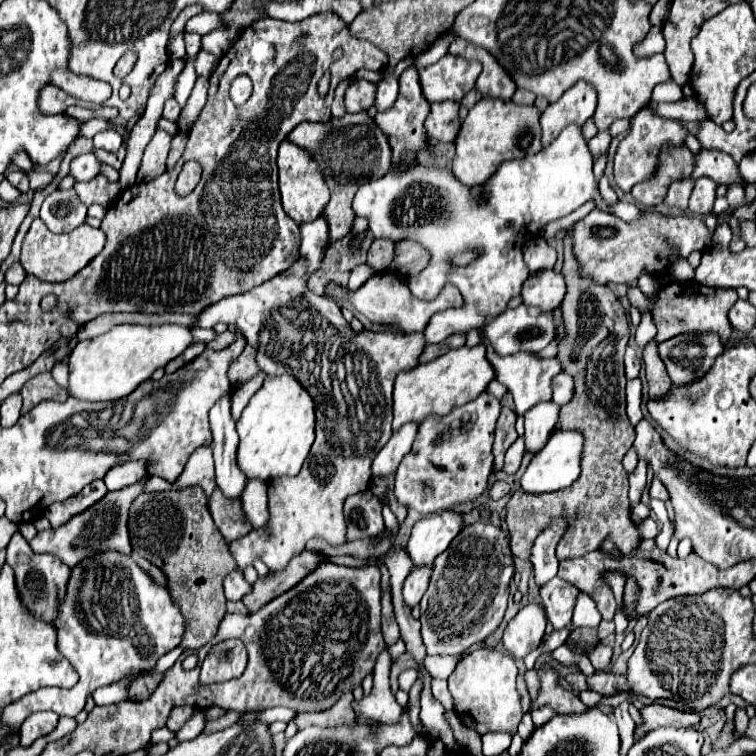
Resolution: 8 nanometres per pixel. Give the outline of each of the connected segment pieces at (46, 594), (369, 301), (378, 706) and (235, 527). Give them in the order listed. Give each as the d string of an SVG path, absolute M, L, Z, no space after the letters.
M15 532L9 546L7 546L7 564L15 572L17 590L23 600L23 604L33 612L37 618L53 624L53 616L57 616L57 600L61 592L65 592L65 580L69 580L69 566L65 566L57 556L53 554L33 554L29 548L29 542Z
M383 270L379 274L375 274L373 278L367 280L365 286L361 286L357 292L351 290L343 290L339 286L335 286L335 294L347 302L351 302L363 316L367 316L371 322L381 322L381 324L397 324L403 332L423 332L431 320L433 314L443 312L447 308L459 308L463 306L463 298L459 294L459 290L453 284L445 284L443 290L439 292L439 296L431 302L427 300L419 300L411 294L407 278L401 276L401 272L393 272L393 270Z
M383 648L383 652L377 656L375 662L375 684L371 694L363 696L359 702L351 702L351 708L361 718L379 720L385 724L395 724L403 712L403 708L397 704L391 688L389 688L389 668L391 668L391 656L389 650Z
M215 488L215 492L209 498L209 512L211 512L217 528L229 542L233 542L253 530L253 526L245 518L241 500L227 500L219 488Z

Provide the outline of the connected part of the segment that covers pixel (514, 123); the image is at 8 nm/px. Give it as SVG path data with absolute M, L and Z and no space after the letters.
M481 98L463 120L463 128L457 136L457 154L453 160L453 176L463 186L475 186L487 182L505 160L525 158L537 154L541 146L541 112L537 106L505 102L501 98Z

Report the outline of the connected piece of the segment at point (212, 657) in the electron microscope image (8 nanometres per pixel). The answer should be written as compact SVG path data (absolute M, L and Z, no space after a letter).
M227 640L219 646L213 646L205 662L201 664L201 684L225 682L239 678L247 666L247 650L241 640Z

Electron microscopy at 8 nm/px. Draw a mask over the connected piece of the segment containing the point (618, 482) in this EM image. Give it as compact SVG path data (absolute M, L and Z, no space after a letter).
M573 232L565 234L563 244L565 244L563 276L567 280L567 296L561 304L561 312L563 312L567 336L559 344L557 358L561 360L561 364L565 364L563 370L569 372L575 380L575 396L569 404L561 406L559 424L563 430L577 430L585 436L585 448L583 448L583 458L581 458L581 476L577 478L577 482L571 488L551 492L551 494L527 494L521 488L517 492L513 492L513 496L507 504L507 516L505 516L505 524L511 534L509 544L511 544L513 556L527 560L529 548L533 546L537 532L541 532L541 528L545 528L545 524L549 524L549 520L553 520L553 516L563 514L563 516L573 518L573 524L571 524L569 532L565 532L565 536L561 538L561 544L557 548L559 560L585 556L587 552L597 550L605 536L613 536L613 540L617 540L617 546L621 548L621 552L625 552L625 556L631 556L641 546L641 540L643 540L639 530L633 528L633 524L629 524L629 508L631 508L631 502L627 496L629 474L625 472L625 468L621 464L625 452L633 446L633 440L635 440L635 430L629 424L627 414L625 414L625 370L623 370L623 354L625 354L625 346L631 336L631 328L627 322L625 308L619 304L615 294L607 286L597 284L593 278L581 274L581 266L573 254Z

